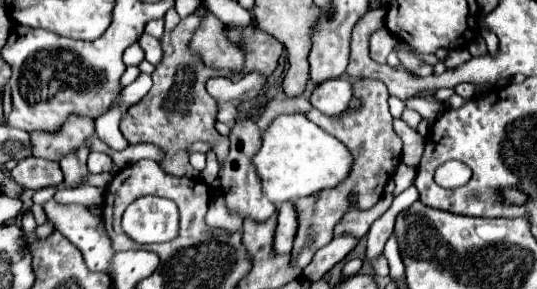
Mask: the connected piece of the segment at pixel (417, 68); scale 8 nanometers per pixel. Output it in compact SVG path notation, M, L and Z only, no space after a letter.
M394 48L396 50L396 54L398 54L398 58L400 58L400 64L404 66L404 68L408 68L412 74L416 74L416 76L430 76L432 74L432 66L430 64L426 64L424 60L420 60L416 54L412 54L412 52L408 52L408 50L402 50L402 48Z

